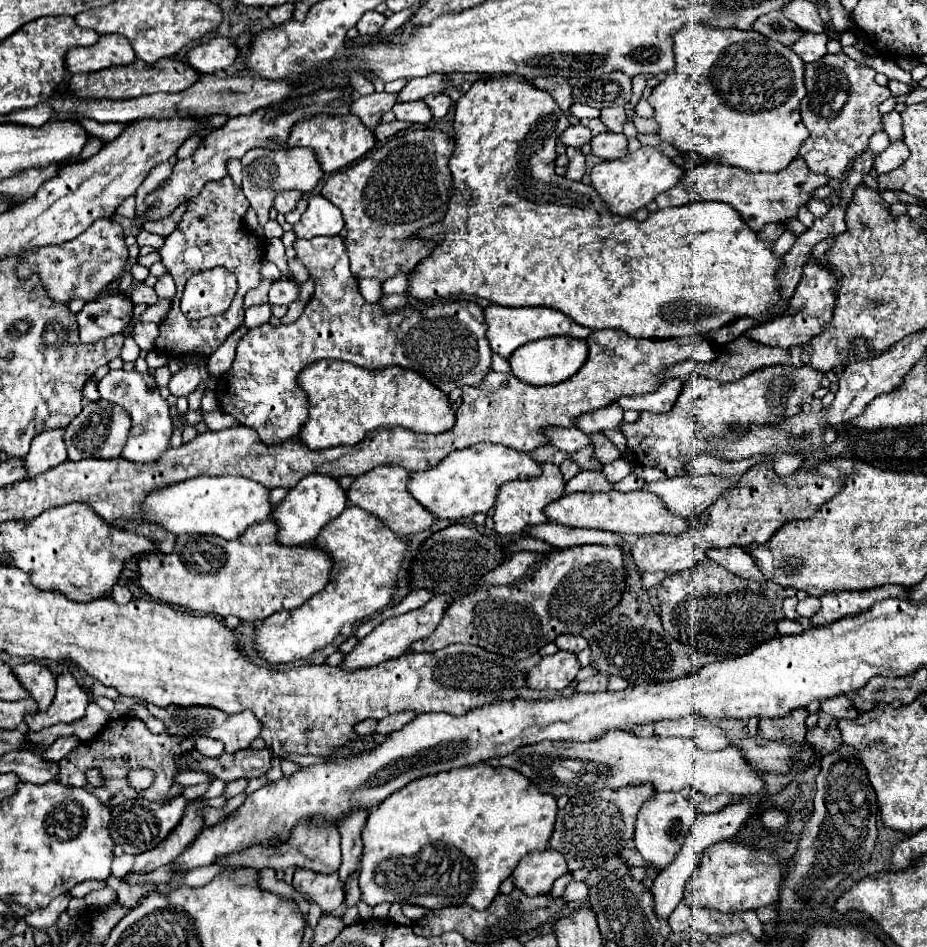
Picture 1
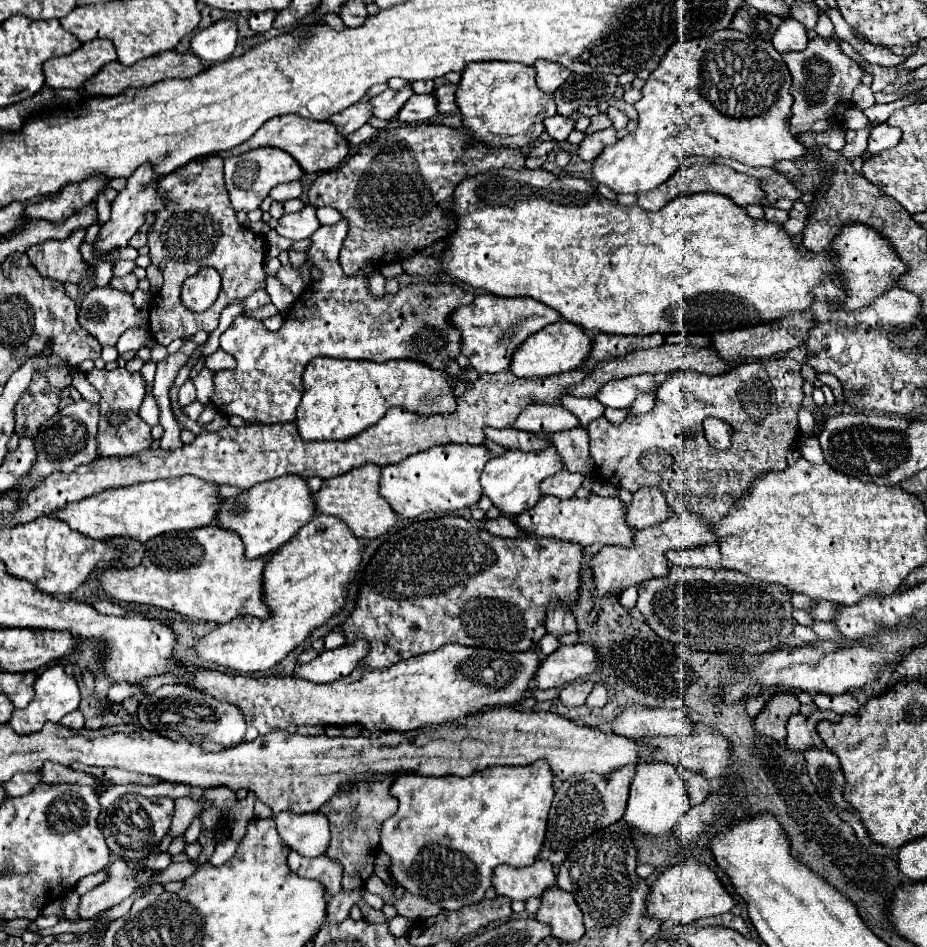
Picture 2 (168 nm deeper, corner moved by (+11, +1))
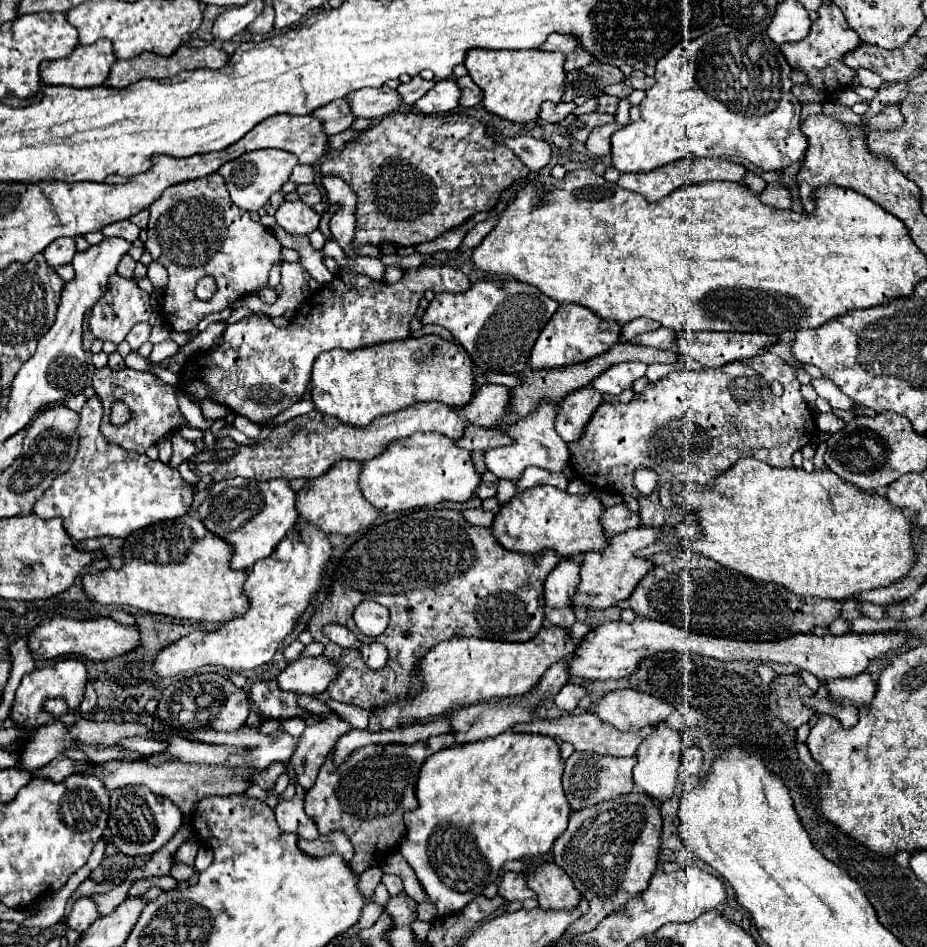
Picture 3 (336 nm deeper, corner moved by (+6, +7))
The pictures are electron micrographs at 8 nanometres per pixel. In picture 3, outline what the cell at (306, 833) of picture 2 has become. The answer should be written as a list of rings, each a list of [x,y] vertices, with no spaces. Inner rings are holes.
[[[296,794],[292,800],[282,800],[276,808],[276,820],[278,820],[278,826],[284,830],[284,832],[292,832],[300,838],[306,838],[306,840],[314,840],[318,838],[318,826],[316,822],[304,814],[304,800],[302,800],[302,794]]]

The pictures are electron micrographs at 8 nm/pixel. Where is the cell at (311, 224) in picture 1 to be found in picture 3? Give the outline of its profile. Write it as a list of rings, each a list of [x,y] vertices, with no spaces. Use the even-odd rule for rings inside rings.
[[[284,202],[274,214],[276,222],[290,234],[310,234],[318,228],[320,214],[304,202]]]

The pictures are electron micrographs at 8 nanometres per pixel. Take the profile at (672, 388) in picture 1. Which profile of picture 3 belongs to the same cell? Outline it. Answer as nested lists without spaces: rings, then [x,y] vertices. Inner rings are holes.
[[[624,362],[618,366],[612,366],[610,370],[606,370],[606,374],[600,374],[594,380],[594,388],[600,390],[602,394],[610,394],[610,396],[618,396],[622,394],[626,388],[630,388],[634,384],[634,380],[642,378],[646,374],[648,366],[642,362]]]

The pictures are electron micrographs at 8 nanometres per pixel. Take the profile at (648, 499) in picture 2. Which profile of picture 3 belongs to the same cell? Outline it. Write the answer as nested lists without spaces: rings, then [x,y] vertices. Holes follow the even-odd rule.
[[[618,504],[618,506],[612,506],[612,508],[604,510],[602,526],[612,536],[612,534],[620,534],[620,532],[624,532],[628,528],[642,526],[642,520],[640,520],[638,512],[628,510],[626,504]]]

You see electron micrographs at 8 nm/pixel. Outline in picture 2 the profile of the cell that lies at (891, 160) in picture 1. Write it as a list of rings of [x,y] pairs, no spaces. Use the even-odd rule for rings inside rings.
[[[887,122],[883,124],[877,124],[869,136],[869,152],[871,154],[877,154],[881,150],[887,150],[887,148],[893,148],[897,142],[901,140],[901,130],[895,128],[895,126],[889,126]]]

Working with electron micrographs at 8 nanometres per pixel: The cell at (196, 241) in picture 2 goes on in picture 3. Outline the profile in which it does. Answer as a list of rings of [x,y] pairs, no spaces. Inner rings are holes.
[[[218,172],[166,188],[148,210],[148,242],[144,248],[168,270],[170,282],[164,292],[162,318],[176,332],[188,332],[204,316],[222,312],[232,302],[258,292],[268,284],[270,268],[282,262],[282,246],[272,230],[254,222],[246,210],[234,206]],[[206,274],[216,278],[218,290],[210,300],[200,300],[194,294],[194,280]]]

